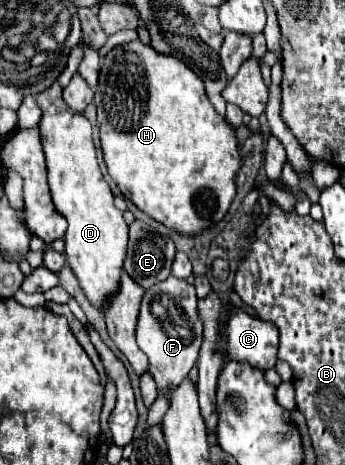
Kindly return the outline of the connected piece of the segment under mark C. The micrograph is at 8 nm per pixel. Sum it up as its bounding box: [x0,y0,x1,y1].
[226,307,278,371]

